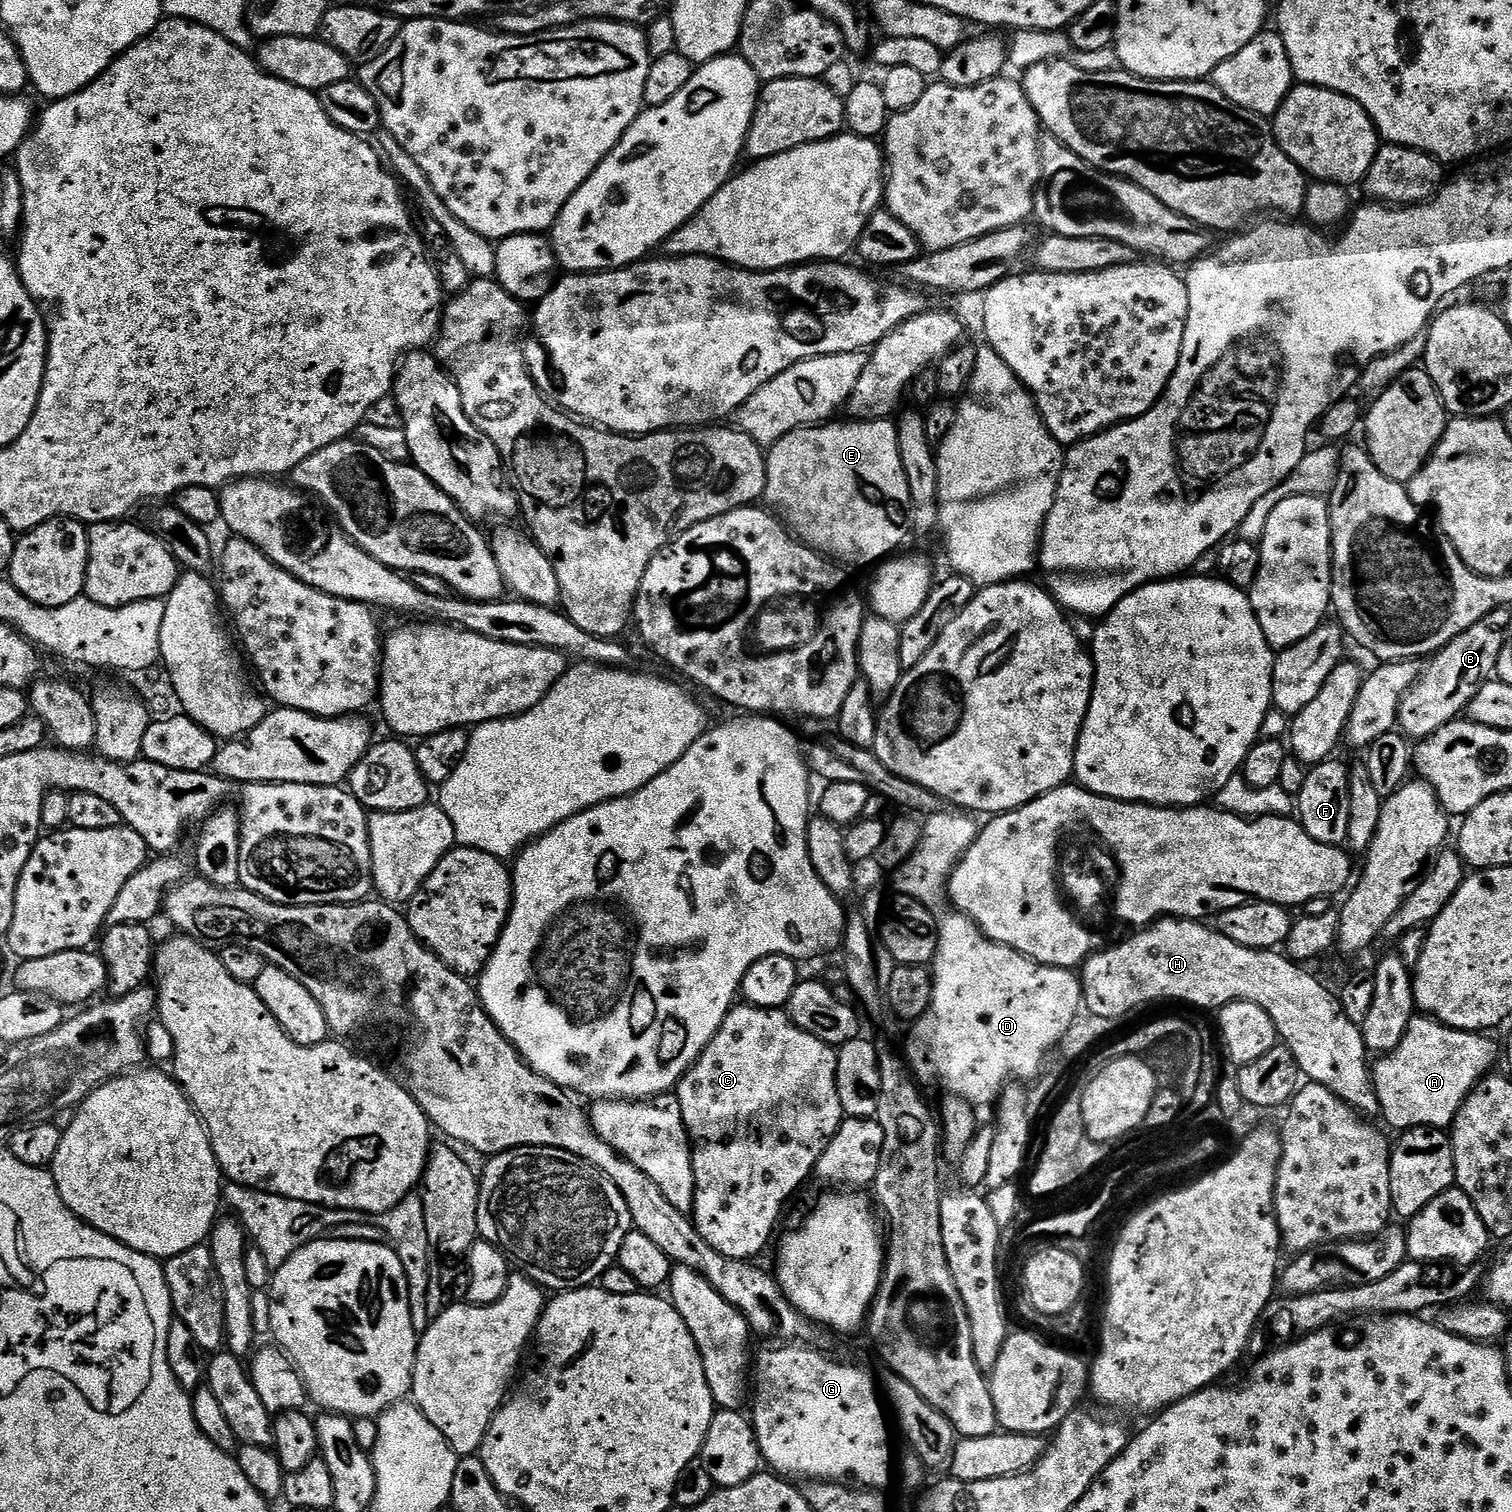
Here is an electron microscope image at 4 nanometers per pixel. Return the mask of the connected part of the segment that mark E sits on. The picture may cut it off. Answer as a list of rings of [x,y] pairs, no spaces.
[[[891,419],[886,420],[862,420],[859,422],[847,422],[848,424],[836,424],[837,422],[825,422],[819,426],[799,428],[797,432],[786,434],[779,442],[772,445],[767,453],[768,469],[766,470],[766,490],[764,496],[773,504],[775,515],[795,535],[800,543],[808,545],[815,552],[825,558],[831,558],[841,565],[857,564],[864,568],[867,564],[879,565],[889,559],[893,554],[901,551],[900,543],[910,536],[910,513],[912,510],[912,499],[910,498],[910,486],[906,482],[906,470],[902,470],[902,454],[898,454],[898,434],[896,425]]]

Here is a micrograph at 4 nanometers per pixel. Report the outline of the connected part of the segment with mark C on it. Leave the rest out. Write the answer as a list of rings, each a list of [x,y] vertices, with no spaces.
[[[740,1002],[737,1003],[734,1007],[725,1012],[724,1021],[722,1026],[716,1028],[716,1032],[713,1036],[708,1038],[708,1045],[706,1045],[703,1050],[700,1052],[700,1057],[695,1060],[692,1067],[685,1071],[684,1075],[679,1077],[678,1083],[674,1088],[674,1095],[678,1098],[678,1106],[682,1110],[682,1122],[686,1126],[688,1131],[688,1142],[692,1146],[692,1170],[694,1176],[694,1196],[692,1202],[692,1210],[690,1213],[690,1219],[693,1224],[695,1224],[698,1234],[702,1234],[702,1238],[706,1238],[706,1242],[710,1242],[710,1246],[714,1246],[714,1250],[718,1250],[718,1254],[726,1254],[726,1258],[734,1258],[735,1260],[746,1260],[751,1261],[753,1258],[756,1258],[756,1255],[763,1250],[764,1247],[768,1244],[768,1235],[776,1228],[776,1219],[780,1216],[780,1211],[784,1208],[784,1203],[807,1182],[808,1176],[813,1175],[816,1163],[818,1158],[826,1150],[826,1146],[834,1138],[834,1134],[840,1129],[840,1123],[845,1120],[845,1114],[842,1110],[842,1102],[838,1098],[838,1086],[836,1085],[836,1054],[837,1049],[831,1044],[822,1042],[818,1038],[814,1038],[814,1034],[810,1034],[806,1030],[799,1028],[796,1023],[788,1016],[787,1011],[781,1010],[779,1008],[755,1008],[750,1003]]]

